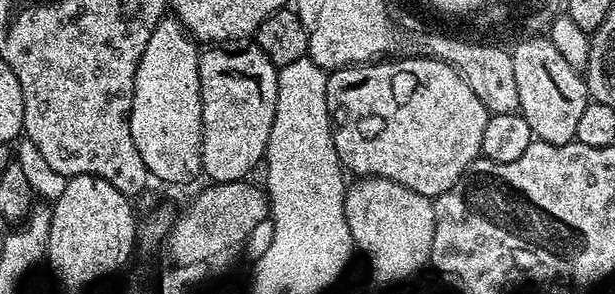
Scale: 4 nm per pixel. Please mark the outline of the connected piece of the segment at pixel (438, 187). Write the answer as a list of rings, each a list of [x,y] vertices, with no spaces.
[[[415,54],[410,58],[395,58],[392,60],[395,60],[392,64],[372,62],[366,66],[337,68],[328,75],[327,109],[333,114],[338,113],[339,115],[340,112],[343,115],[340,120],[338,117],[337,123],[333,128],[335,133],[335,149],[339,155],[340,164],[343,165],[348,173],[356,172],[354,174],[356,177],[380,176],[386,180],[397,182],[417,194],[434,198],[440,196],[445,190],[449,190],[449,186],[453,186],[462,178],[464,172],[467,171],[467,167],[475,160],[480,159],[481,134],[485,134],[485,122],[489,113],[487,107],[481,102],[481,98],[477,94],[473,94],[473,90],[469,90],[469,86],[465,86],[465,82],[457,74],[457,70],[453,70],[443,60],[428,58],[423,54]]]

